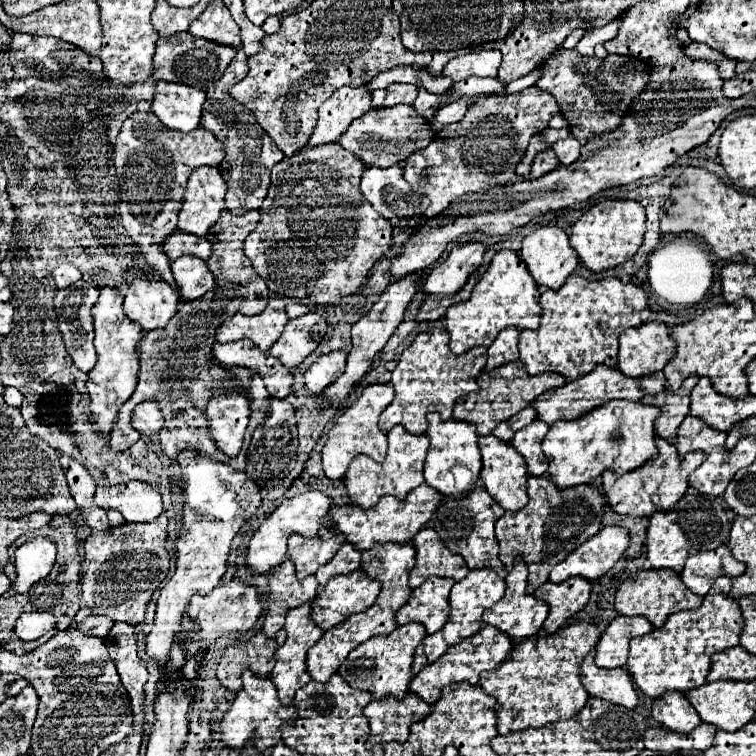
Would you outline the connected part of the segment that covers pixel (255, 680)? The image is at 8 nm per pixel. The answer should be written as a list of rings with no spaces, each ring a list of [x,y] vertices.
[[[251,670],[243,672],[243,688],[237,692],[233,706],[225,712],[221,720],[221,740],[227,748],[241,750],[245,748],[247,740],[253,742],[261,752],[281,742],[281,726],[293,724],[297,720],[295,706],[281,706],[277,690],[273,690],[273,682],[269,678],[259,678],[251,674]]]

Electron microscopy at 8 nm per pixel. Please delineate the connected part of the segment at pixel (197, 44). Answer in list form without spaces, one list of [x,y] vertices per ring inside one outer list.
[[[181,32],[177,36],[161,38],[157,42],[157,52],[153,58],[153,68],[155,68],[153,78],[207,90],[209,86],[213,86],[213,82],[217,82],[217,78],[221,78],[221,74],[233,60],[233,54],[237,54],[237,50],[231,46],[223,46],[211,40],[201,40],[191,36],[189,32]]]

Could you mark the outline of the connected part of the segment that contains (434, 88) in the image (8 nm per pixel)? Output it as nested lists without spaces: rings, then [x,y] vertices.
[[[427,70],[419,72],[419,80],[421,80],[421,86],[423,86],[427,92],[431,92],[431,94],[447,92],[447,90],[453,86],[449,78],[445,78],[445,76],[437,76],[437,78],[435,78],[435,76],[429,76]]]

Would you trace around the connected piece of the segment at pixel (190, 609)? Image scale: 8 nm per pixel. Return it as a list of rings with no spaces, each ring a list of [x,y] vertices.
[[[229,580],[225,584],[219,584],[207,596],[193,596],[193,600],[189,600],[189,606],[185,608],[185,618],[197,624],[197,634],[191,638],[191,642],[183,642],[183,650],[187,654],[201,654],[207,652],[213,646],[213,642],[223,634],[247,632],[249,628],[255,626],[261,610],[263,608],[257,588],[247,586],[245,582],[239,580]]]

